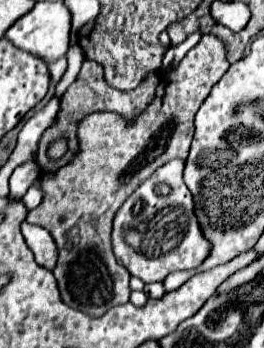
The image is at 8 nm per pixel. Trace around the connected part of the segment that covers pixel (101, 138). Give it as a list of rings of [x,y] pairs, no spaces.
[[[204,35],[202,41],[186,53],[186,57],[172,69],[164,69],[158,77],[160,83],[156,87],[156,97],[152,103],[140,113],[134,121],[126,121],[118,113],[90,113],[78,125],[78,153],[76,157],[56,171],[54,177],[40,177],[36,185],[44,191],[42,203],[26,215],[26,221],[32,225],[40,225],[48,229],[58,245],[58,263],[54,269],[54,277],[60,287],[60,297],[68,307],[74,307],[92,317],[104,315],[108,309],[128,303],[130,299],[130,273],[116,261],[112,253],[112,217],[126,201],[126,197],[148,179],[160,165],[178,157],[186,159],[190,141],[194,135],[194,115],[204,103],[206,95],[210,95],[212,87],[220,81],[220,77],[228,71],[230,63],[226,59],[224,43],[214,35]]]

